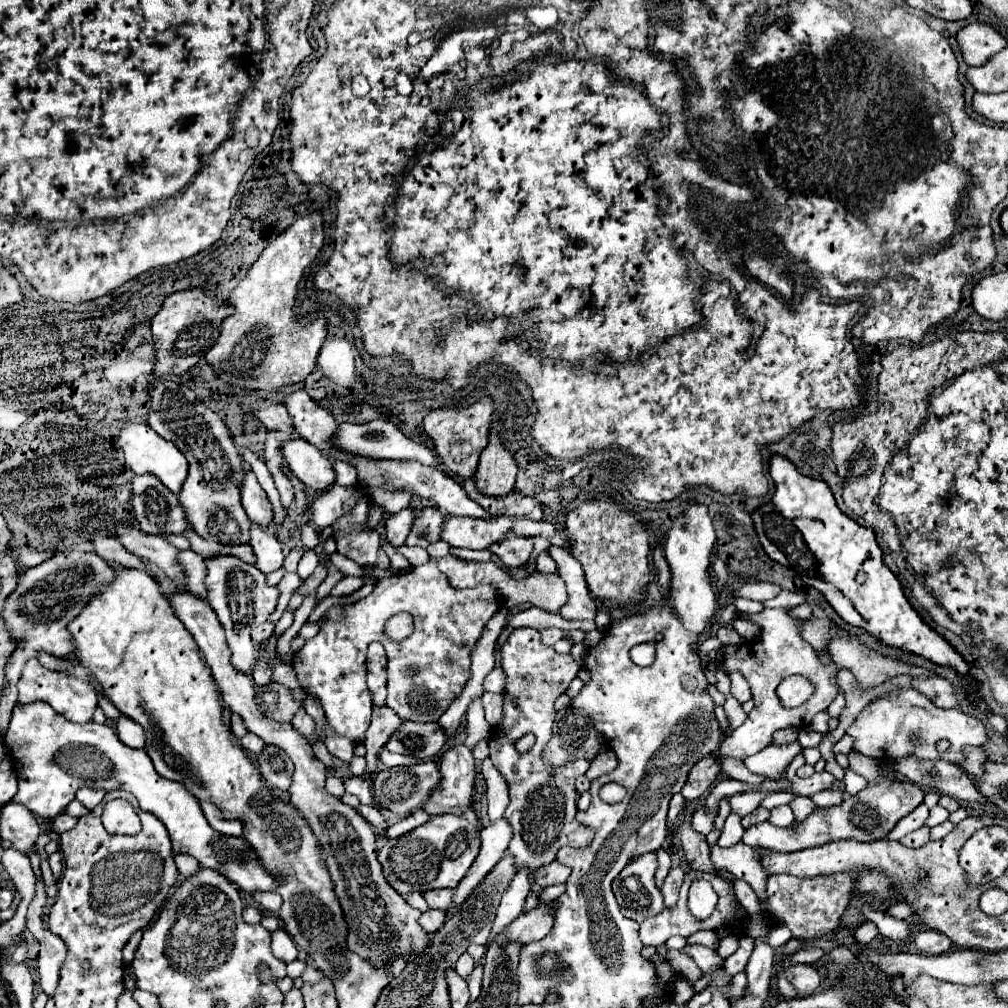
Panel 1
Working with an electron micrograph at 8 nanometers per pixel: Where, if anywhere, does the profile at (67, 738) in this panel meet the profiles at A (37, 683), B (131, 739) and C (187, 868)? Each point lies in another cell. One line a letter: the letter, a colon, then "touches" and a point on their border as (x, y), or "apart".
A: touches (55, 711)
B: touches (126, 744)
C: touches (191, 857)

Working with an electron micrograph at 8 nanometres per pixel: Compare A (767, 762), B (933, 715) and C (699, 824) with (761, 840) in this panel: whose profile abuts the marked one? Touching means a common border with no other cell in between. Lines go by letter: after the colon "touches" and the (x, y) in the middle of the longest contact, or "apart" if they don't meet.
A: apart
B: touches (864, 754)
C: apart

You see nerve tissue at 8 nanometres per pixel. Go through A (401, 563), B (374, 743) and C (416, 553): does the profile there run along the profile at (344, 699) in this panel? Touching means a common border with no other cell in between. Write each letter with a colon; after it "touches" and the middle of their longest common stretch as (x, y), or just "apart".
A: touches (403, 572)
B: touches (369, 723)
C: touches (421, 564)

